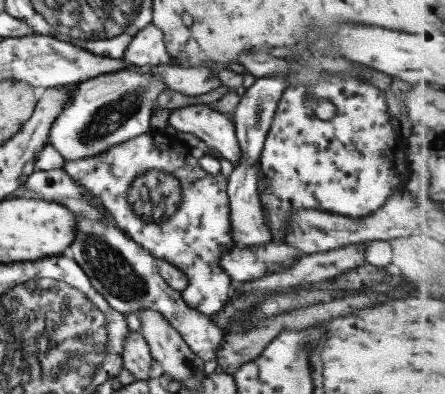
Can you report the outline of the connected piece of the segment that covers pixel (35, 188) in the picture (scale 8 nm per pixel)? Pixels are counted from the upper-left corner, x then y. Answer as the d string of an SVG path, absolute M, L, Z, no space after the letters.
M61 168L47 171L34 171L27 175L22 186L32 192L38 193L37 200L44 200L45 202L54 202L52 199L57 197L73 197L79 199L80 194L87 191L84 190L80 184L75 180L69 178Z

